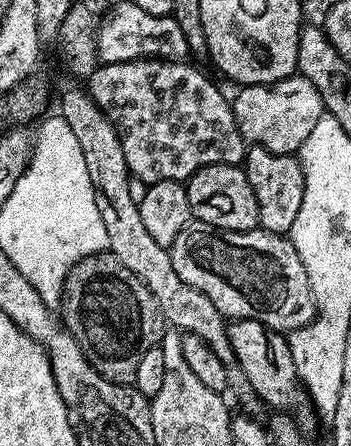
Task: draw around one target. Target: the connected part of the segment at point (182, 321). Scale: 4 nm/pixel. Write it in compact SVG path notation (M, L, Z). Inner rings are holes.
M83 87L65 90L59 97L57 113L65 119L65 123L69 123L69 127L73 127L73 135L81 147L85 168L89 171L89 183L93 183L97 211L101 211L101 223L105 223L109 252L121 259L121 263L125 263L125 267L129 267L129 271L133 271L133 275L137 275L137 279L141 279L141 283L149 287L153 299L157 299L157 307L161 307L163 320L168 326L183 333L197 335L200 339L205 339L209 347L213 347L217 359L225 363L225 375L230 392L235 392L239 397L248 396L251 393L251 384L245 371L241 371L237 355L233 353L233 347L229 343L228 318L224 317L221 311L217 311L209 295L205 295L197 287L189 287L189 283L185 283L185 279L181 279L181 275L173 271L173 259L168 246L157 243L157 239L149 235L145 223L141 223L139 202L136 194L131 194L133 178L125 163L125 151L121 151L121 139L113 123L103 114L101 107L97 107L91 94Z

